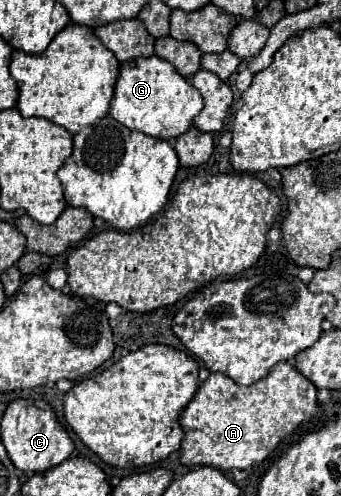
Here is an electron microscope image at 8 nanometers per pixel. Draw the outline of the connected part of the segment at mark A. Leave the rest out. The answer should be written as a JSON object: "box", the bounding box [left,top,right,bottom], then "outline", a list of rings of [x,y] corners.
{"box":[179,361,317,471],"outline":[[[291,361],[277,363],[263,379],[241,387],[223,373],[211,373],[179,417],[183,441],[179,461],[187,467],[209,465],[221,471],[263,463],[281,439],[309,421],[317,411],[317,389]]]}

